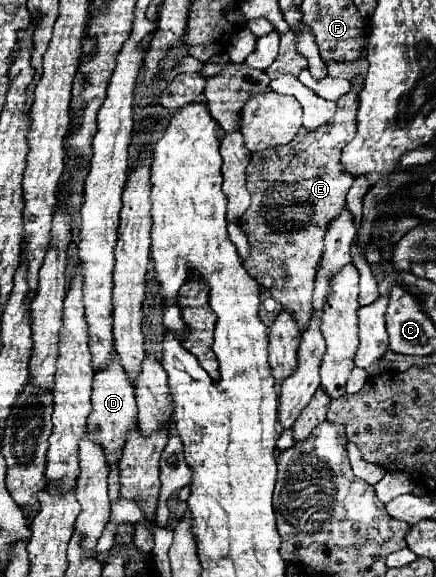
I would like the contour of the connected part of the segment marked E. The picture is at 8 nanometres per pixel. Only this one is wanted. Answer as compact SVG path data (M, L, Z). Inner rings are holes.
M356 79L352 81L354 91L344 95L338 101L338 111L336 117L332 117L332 121L328 121L328 125L322 125L316 131L308 131L308 129L300 129L300 133L294 137L294 141L290 141L288 145L276 147L276 149L266 149L260 153L252 155L252 161L272 161L270 167L266 169L266 173L258 171L258 167L254 163L248 165L246 171L246 185L248 191L252 195L252 205L248 207L248 211L240 217L240 225L248 235L248 243L250 243L250 255L242 261L244 269L264 287L270 291L270 295L282 303L284 307L292 309L292 315L296 317L296 321L300 321L300 331L304 329L304 325L308 323L308 317L312 313L310 309L310 301L312 301L312 285L314 285L314 275L316 275L316 261L320 259L322 253L322 241L324 241L324 229L328 225L328 221L332 217L336 217L336 213L344 207L346 203L346 193L354 181L352 173L346 173L342 169L342 149L346 143L352 141L354 133L356 133L356 109L358 109L358 93L364 85L364 79ZM312 215L322 215L322 223L312 223Z

